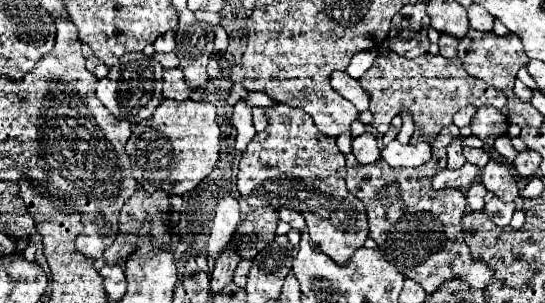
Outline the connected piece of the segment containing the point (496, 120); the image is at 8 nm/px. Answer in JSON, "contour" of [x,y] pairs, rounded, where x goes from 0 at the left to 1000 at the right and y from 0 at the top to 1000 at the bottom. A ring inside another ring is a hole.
{"contour":[[[879,356],[864,396],[864,436],[894,482],[905,482],[912,449],[930,442],[930,389],[912,356]]]}

